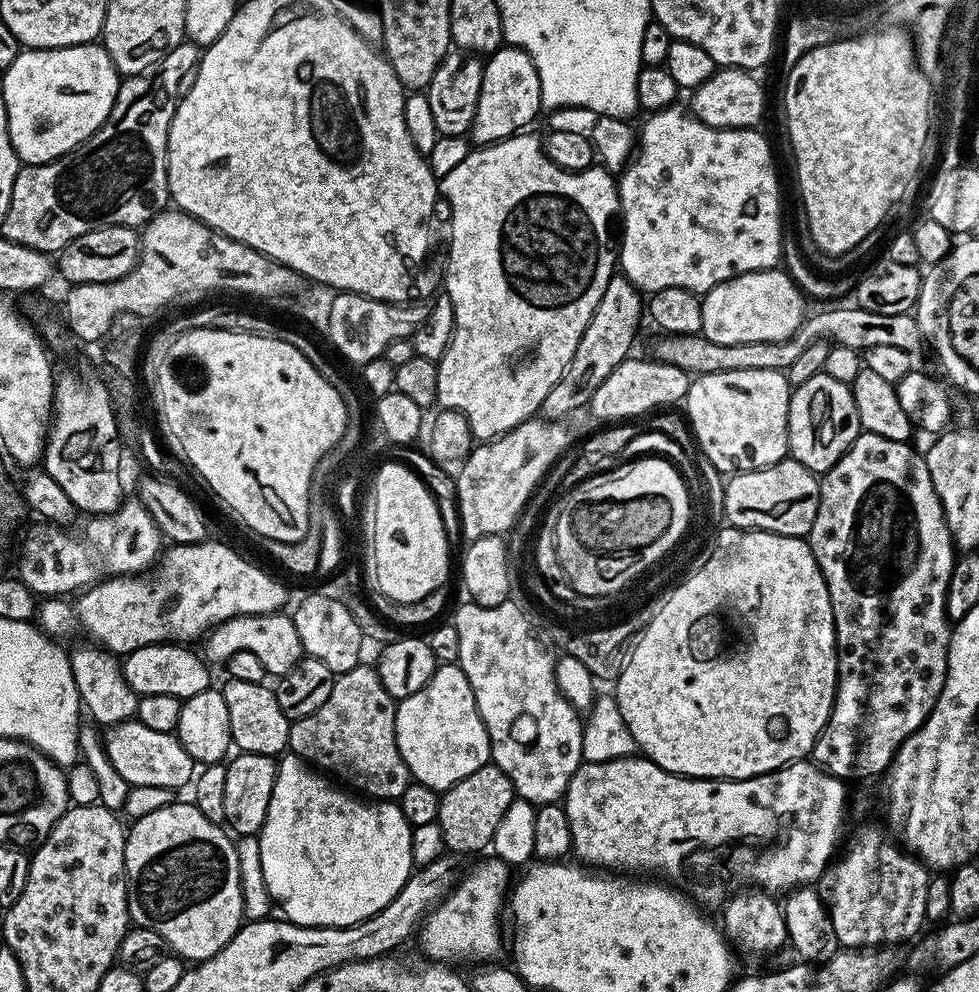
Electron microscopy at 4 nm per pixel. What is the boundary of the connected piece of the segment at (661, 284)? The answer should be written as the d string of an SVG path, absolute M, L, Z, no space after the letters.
M673 106L661 112L653 112L645 119L648 121L641 128L638 128L638 147L635 149L634 159L618 176L618 191L620 193L618 216L619 219L624 219L624 233L620 236L620 244L618 240L618 268L623 276L644 294L651 294L658 290L670 290L670 286L678 286L682 290L690 290L697 294L703 294L709 292L714 286L718 286L735 276L741 276L747 272L764 272L767 268L777 267L782 260L782 239L780 240L780 180L776 177L776 164L772 161L772 148L768 145L767 138L756 128L714 128L706 126L697 116L692 115L687 107L680 107Z

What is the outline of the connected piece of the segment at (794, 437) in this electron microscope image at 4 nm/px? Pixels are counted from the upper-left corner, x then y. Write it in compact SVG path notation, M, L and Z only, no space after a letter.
M821 370L814 378L806 378L806 382L791 389L788 398L788 451L791 459L806 466L811 472L817 474L828 472L844 457L844 451L860 437L861 431L858 406L854 406L849 385L830 378Z

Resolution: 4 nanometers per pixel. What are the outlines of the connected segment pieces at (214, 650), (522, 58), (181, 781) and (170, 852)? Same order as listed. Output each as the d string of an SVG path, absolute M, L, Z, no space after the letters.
M271 612L265 616L235 616L230 618L207 633L203 637L203 644L203 655L213 665L223 665L234 654L238 654L242 650L250 650L250 654L255 654L258 657L258 662L262 662L265 673L272 678L285 676L300 661L301 656L305 655L291 615L280 612Z
M502 46L497 52L487 57L484 66L484 78L482 80L482 94L478 94L478 110L474 114L474 122L470 133L470 140L473 145L483 146L486 144L497 144L515 136L529 127L528 123L542 112L540 95L542 86L538 82L538 70L534 70L534 62L530 62L530 56L521 48Z
M133 718L111 725L103 733L103 738L104 749L110 762L114 762L114 770L118 770L118 774L122 774L130 786L162 786L173 790L184 788L187 784L189 787L194 776L194 761L190 754L186 754L182 742L175 734L150 730L150 726Z
M173 802L162 806L162 810L154 810L154 814L146 814L146 818L135 821L127 829L126 835L128 841L126 842L124 873L128 875L128 915L131 923L138 928L154 930L154 934L162 934L162 938L168 943L169 949L185 961L199 962L218 954L218 950L222 950L222 946L226 946L226 942L230 942L230 938L234 938L234 934L245 919L240 871L238 870L238 854L233 837L221 825L210 822L210 818L206 818L206 814L202 814L202 810L198 810L195 803L192 802L188 802L188 804Z

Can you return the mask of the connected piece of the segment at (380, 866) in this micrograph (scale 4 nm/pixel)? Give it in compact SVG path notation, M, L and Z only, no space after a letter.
M291 754L281 755L276 765L274 794L270 794L266 822L258 833L262 878L266 878L268 893L287 919L311 928L350 926L378 914L378 910L382 910L396 897L398 890L402 890L414 871L413 827L406 822L399 803L367 800L335 786L340 787L311 763Z

